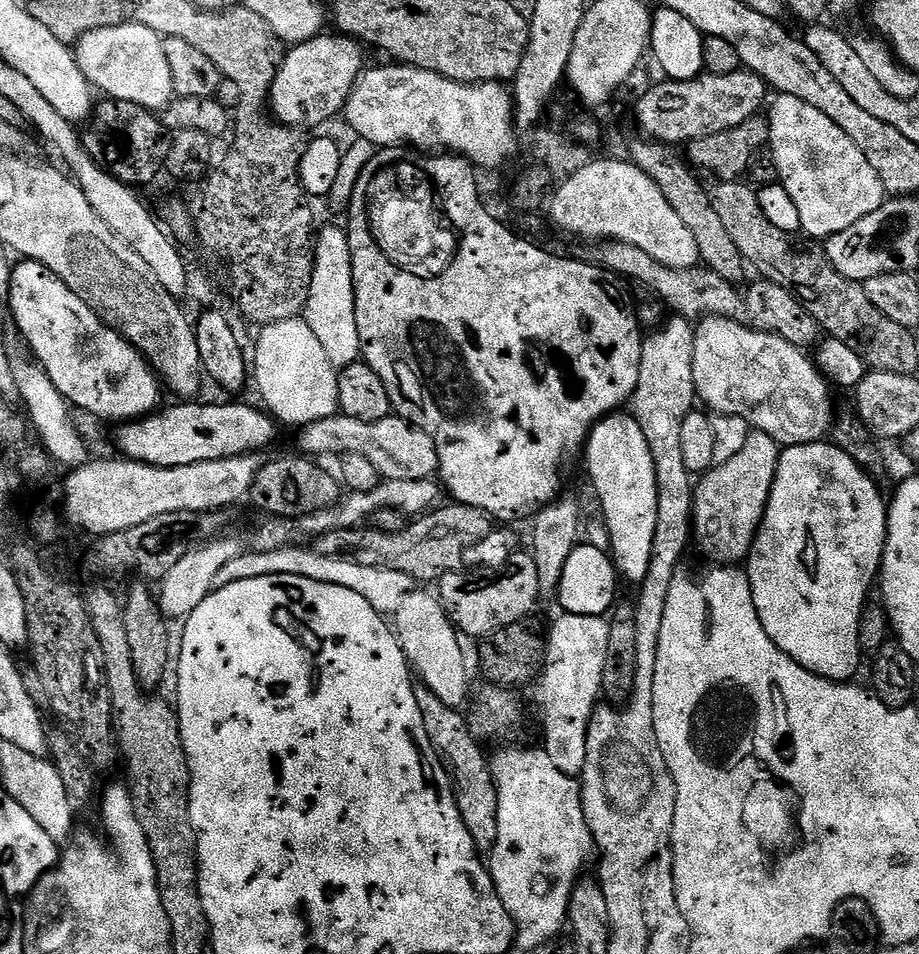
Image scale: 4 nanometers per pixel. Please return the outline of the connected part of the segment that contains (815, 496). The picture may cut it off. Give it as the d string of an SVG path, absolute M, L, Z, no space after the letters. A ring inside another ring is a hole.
M817 442L814 444L794 444L785 447L780 454L780 461L778 462L778 470L776 471L776 477L774 478L774 486L770 490L770 498L768 499L768 505L764 511L764 521L760 524L760 532L756 536L756 540L752 543L752 552L748 555L746 561L746 571L748 573L748 581L752 587L752 593L754 594L754 606L758 610L758 618L762 622L762 626L766 630L766 634L774 642L774 646L778 646L778 650L782 650L788 655L791 660L798 662L798 666L802 666L806 670L810 670L816 676L821 676L827 680L834 680L837 682L848 682L853 679L852 675L860 668L860 660L862 660L862 653L860 651L859 644L859 620L860 616L863 614L866 605L869 603L868 591L873 591L874 581L877 579L880 566L882 563L882 553L884 551L884 540L882 537L886 532L886 504L880 501L880 496L876 493L877 481L873 477L869 476L867 472L864 471L860 465L854 462L854 458L850 458L850 454L846 454L842 449L836 447L835 444L831 442Z

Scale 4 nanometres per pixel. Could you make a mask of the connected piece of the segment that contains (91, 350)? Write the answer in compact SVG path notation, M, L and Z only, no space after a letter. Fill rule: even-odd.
M37 260L19 261L20 265L12 272L12 281L8 288L12 291L11 319L20 327L20 333L32 348L45 374L54 382L54 386L73 409L81 408L100 420L116 420L115 422L131 422L139 420L159 409L161 381L158 379L151 363L145 359L129 340L120 333L103 324L98 314L66 286L56 275L42 266Z

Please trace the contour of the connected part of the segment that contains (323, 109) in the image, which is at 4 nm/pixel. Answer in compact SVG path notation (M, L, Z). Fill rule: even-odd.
M321 34L304 44L287 49L282 66L272 83L270 112L289 128L309 130L339 117L344 111L361 72L365 71L364 52L359 40L351 36Z

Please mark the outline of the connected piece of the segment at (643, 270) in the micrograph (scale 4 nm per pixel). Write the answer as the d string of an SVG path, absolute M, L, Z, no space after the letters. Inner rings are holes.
M600 242L595 248L595 263L605 272L615 274L625 281L632 280L633 285L652 291L668 310L686 320L699 322L706 316L721 316L753 328L756 332L773 333L801 350L815 349L821 343L822 329L819 322L785 288L766 279L746 288L731 284L705 266L671 268L650 258L650 254L638 250L638 246L630 246L626 242Z

